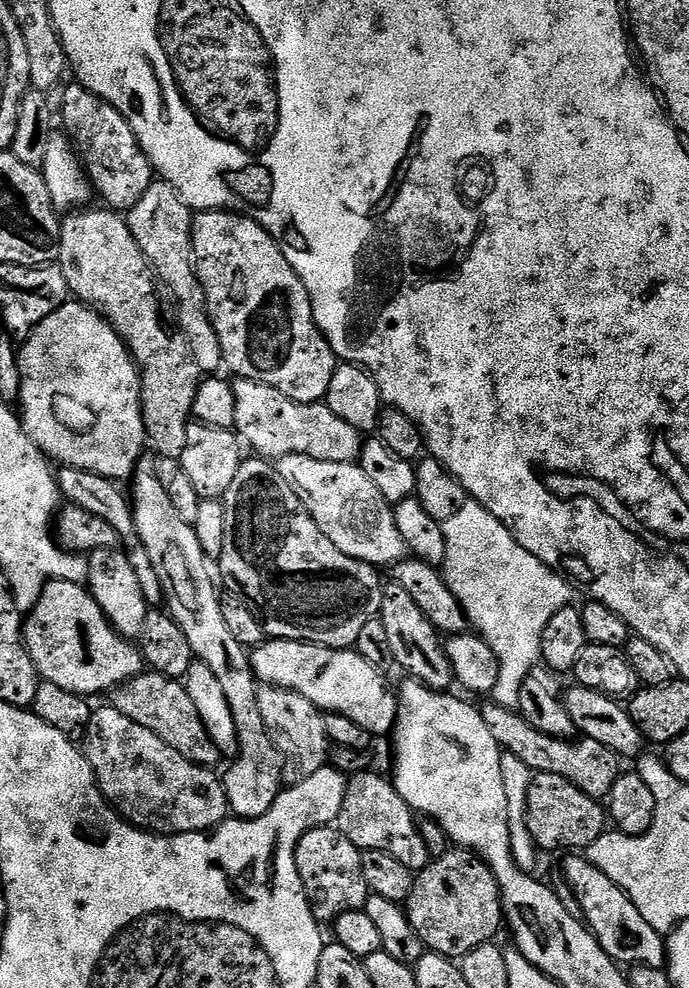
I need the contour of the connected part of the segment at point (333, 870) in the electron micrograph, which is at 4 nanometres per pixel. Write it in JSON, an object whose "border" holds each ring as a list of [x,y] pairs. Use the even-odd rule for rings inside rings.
{"border":[[[336,826],[312,828],[296,847],[298,874],[304,883],[308,901],[317,921],[334,922],[347,912],[359,912],[370,895],[362,874],[362,852]]]}

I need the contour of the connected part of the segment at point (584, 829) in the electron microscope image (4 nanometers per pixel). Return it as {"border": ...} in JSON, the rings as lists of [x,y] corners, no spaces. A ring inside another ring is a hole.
{"border":[[[535,773],[532,785],[526,791],[526,819],[537,849],[548,852],[566,850],[587,850],[602,835],[605,835],[606,808],[601,801],[587,796],[574,782],[558,774]]]}

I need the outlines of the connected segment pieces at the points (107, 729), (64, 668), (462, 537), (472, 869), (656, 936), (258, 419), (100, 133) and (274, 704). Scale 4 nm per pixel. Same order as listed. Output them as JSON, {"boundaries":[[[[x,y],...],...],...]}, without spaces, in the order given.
{"boundaries":[[[[97,707],[92,713],[92,720],[86,729],[88,748],[86,755],[88,764],[96,776],[96,782],[104,793],[105,800],[130,824],[142,828],[146,832],[155,832],[158,836],[177,836],[187,832],[207,832],[214,830],[219,824],[229,819],[230,809],[227,794],[221,777],[215,776],[208,766],[192,764],[178,750],[174,750],[158,734],[146,730],[146,726],[138,726],[126,714],[116,708]]],[[[50,581],[23,621],[22,639],[41,677],[75,696],[111,693],[146,668],[141,649],[113,628],[84,584]]],[[[464,504],[454,518],[443,521],[442,527],[446,542],[442,565],[444,581],[464,607],[471,627],[489,644],[500,663],[491,699],[496,699],[493,701],[499,707],[515,709],[522,686],[533,675],[535,668],[532,667],[541,663],[540,647],[546,622],[550,622],[558,610],[573,603],[573,585],[539,556],[523,548],[504,521],[480,504]]],[[[468,850],[448,852],[431,861],[416,876],[410,898],[406,901],[406,911],[410,926],[422,938],[425,949],[449,958],[463,958],[483,944],[491,944],[497,939],[496,931],[502,928],[502,909],[500,906],[500,887],[488,865],[479,856]]],[[[570,854],[564,862],[566,880],[576,898],[581,902],[582,918],[602,949],[622,966],[663,969],[667,965],[665,937],[656,932],[637,907],[612,879],[590,863],[587,857]]],[[[237,379],[232,389],[236,399],[235,431],[247,447],[249,444],[256,451],[253,453],[273,461],[283,461],[290,456],[309,456],[338,464],[359,461],[362,433],[350,426],[350,422],[342,422],[342,418],[338,418],[327,403],[299,404],[269,384],[259,384],[257,380]]],[[[73,82],[64,92],[64,124],[93,189],[108,203],[105,205],[112,210],[131,210],[154,183],[154,169],[140,149],[128,119],[113,104],[95,96],[83,84]]],[[[264,686],[259,689],[257,696],[265,728],[283,756],[283,783],[295,786],[306,782],[310,774],[329,763],[330,741],[326,734],[325,713],[314,706],[310,698],[289,688]]]]}

